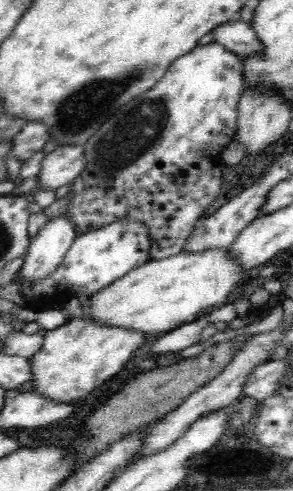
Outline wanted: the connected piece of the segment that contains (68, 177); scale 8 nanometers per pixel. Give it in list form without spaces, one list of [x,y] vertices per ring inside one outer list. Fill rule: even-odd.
[[[83,144],[58,146],[44,156],[38,172],[36,190],[57,190],[70,185],[85,167],[85,150]]]

